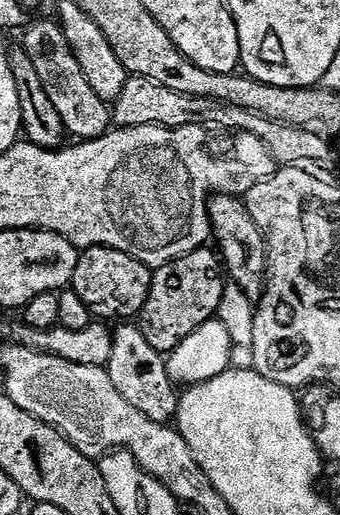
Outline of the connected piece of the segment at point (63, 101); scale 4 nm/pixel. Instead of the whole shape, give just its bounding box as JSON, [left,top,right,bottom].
[21,20,113,141]

